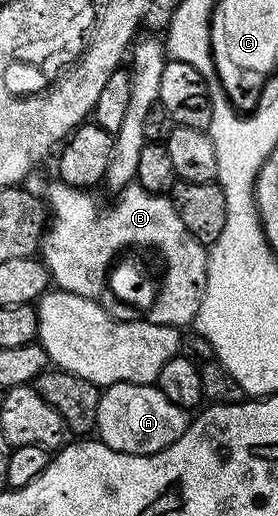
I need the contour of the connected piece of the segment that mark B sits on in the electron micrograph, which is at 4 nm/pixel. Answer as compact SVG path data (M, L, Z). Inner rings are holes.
M53 180L48 186L46 206L50 211L50 225L45 229L42 239L43 249L64 250L60 254L60 274L68 282L101 282L107 283L109 271L112 269L119 250L127 246L149 246L160 253L164 261L164 279L159 280L156 298L150 309L151 321L163 326L188 328L198 316L198 308L202 308L202 296L206 292L206 276L208 275L208 250L205 243L200 242L182 224L182 216L172 206L171 197L162 194L151 194L140 186L129 184L122 190L116 203L109 210L100 210L96 203L95 193L80 190L76 186L68 186L65 182Z

